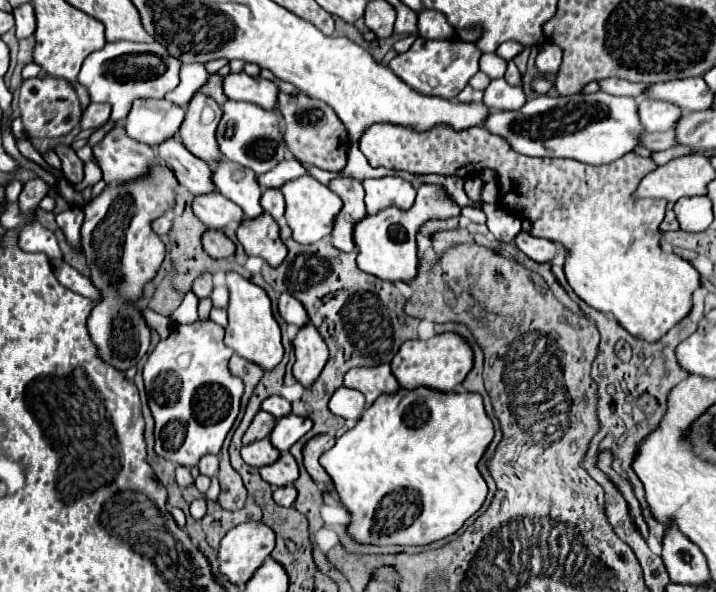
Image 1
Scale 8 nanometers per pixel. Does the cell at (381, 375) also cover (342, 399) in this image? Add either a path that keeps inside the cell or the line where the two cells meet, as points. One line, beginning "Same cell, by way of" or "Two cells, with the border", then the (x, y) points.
Two cells, with the border (343, 385), (347, 386), (347, 388), (352, 388), (361, 392), (361, 394), (363, 394), (363, 396), (365, 397), (366, 407)

